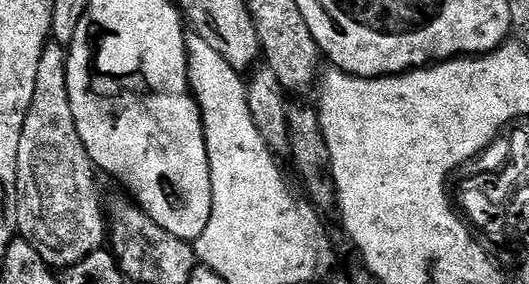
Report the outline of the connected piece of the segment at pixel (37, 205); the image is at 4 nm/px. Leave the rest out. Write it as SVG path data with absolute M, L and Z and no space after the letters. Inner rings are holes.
M52 40L44 47L42 60L38 60L34 100L30 100L26 124L22 124L22 140L18 140L16 185L19 237L28 241L47 266L73 266L105 245L106 210L102 198L100 202L96 195L95 176L70 108L68 55L61 43Z

